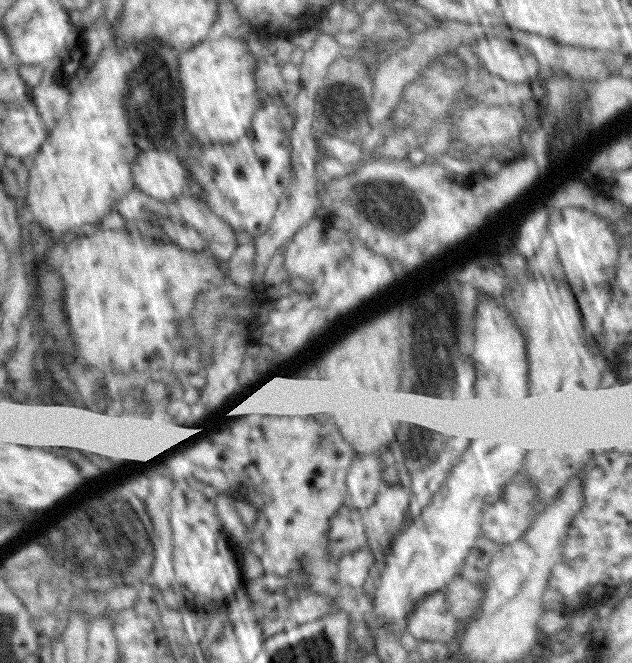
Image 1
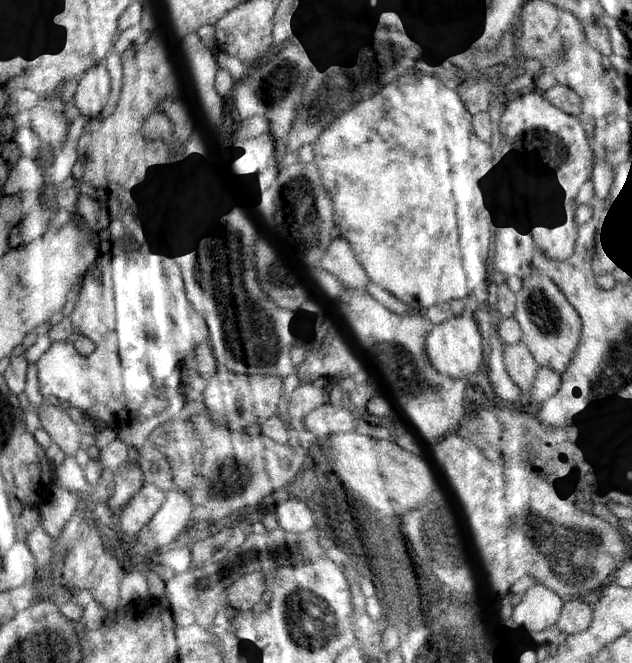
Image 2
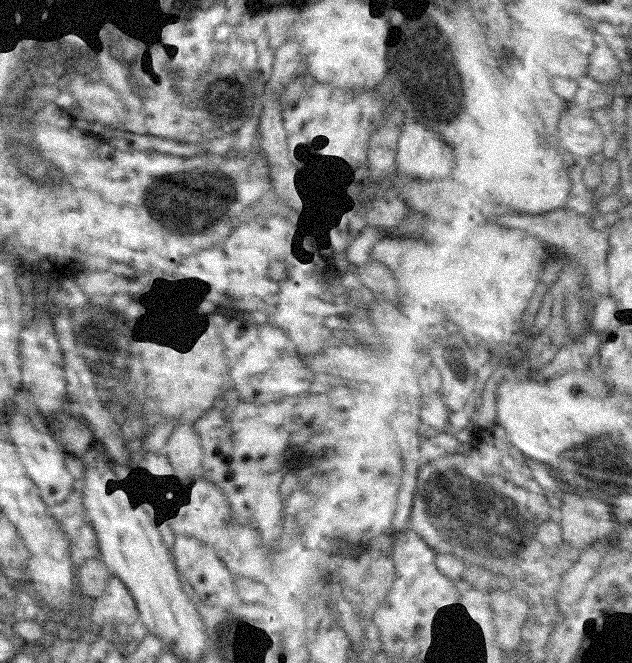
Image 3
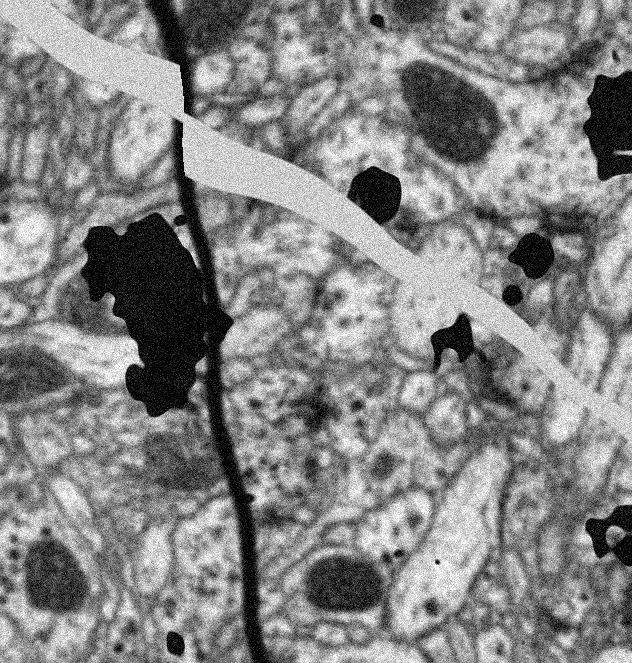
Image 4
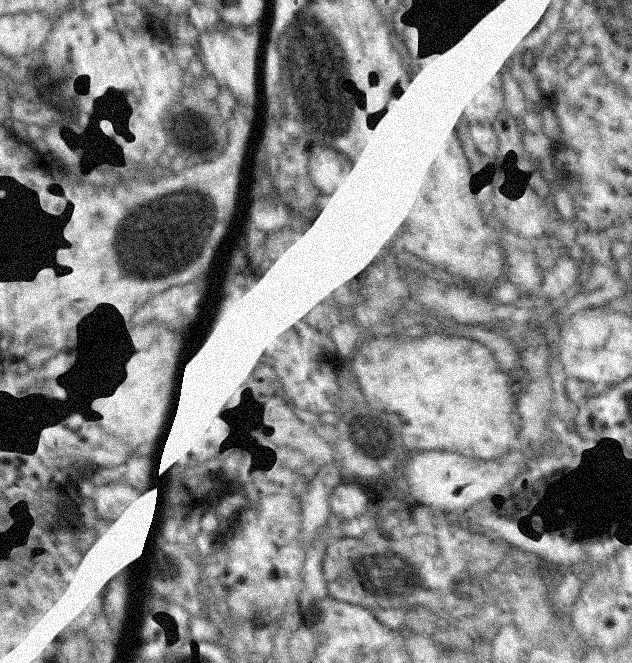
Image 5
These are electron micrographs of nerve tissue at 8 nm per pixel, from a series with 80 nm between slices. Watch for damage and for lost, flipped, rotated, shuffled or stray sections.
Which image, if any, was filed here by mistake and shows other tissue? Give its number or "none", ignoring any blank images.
2

